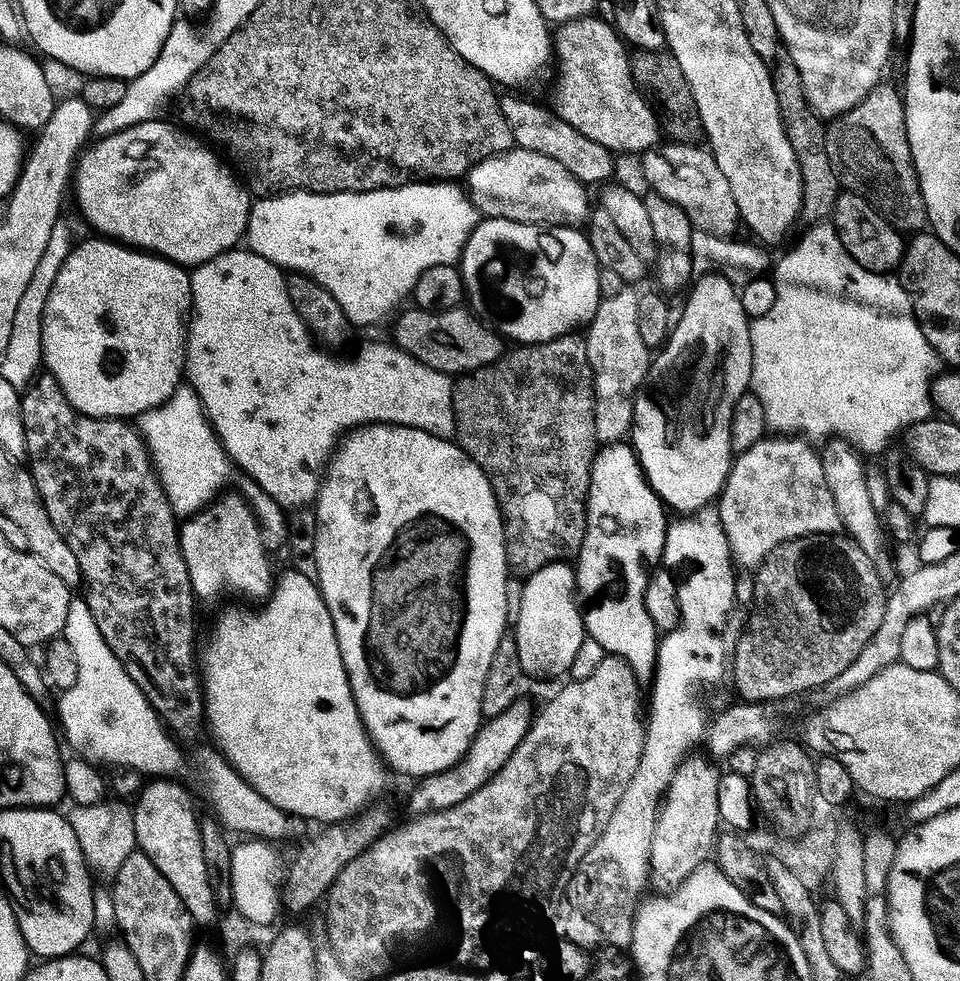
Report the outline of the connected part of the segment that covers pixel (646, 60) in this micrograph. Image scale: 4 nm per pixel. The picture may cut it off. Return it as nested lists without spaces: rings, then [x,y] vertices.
[[[666,50],[639,53],[632,62],[632,77],[645,97],[661,108],[664,119],[663,131],[675,144],[703,147],[707,141],[701,116],[693,101],[692,91],[682,74],[675,55]]]

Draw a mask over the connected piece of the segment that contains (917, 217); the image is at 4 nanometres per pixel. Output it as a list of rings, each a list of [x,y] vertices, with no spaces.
[[[881,82],[861,104],[854,106],[844,116],[837,116],[827,125],[828,153],[830,162],[840,179],[844,192],[853,192],[855,196],[862,197],[870,206],[874,206],[889,220],[901,234],[920,234],[929,227],[928,207],[926,198],[922,194],[920,175],[914,162],[914,154],[910,150],[910,138],[906,126],[904,113],[904,100],[899,91],[896,92]]]

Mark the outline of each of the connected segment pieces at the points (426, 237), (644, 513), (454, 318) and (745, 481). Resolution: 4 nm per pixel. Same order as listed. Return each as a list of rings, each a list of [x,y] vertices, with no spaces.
[[[413,182],[404,188],[384,188],[381,191],[372,192],[344,192],[342,195],[314,195],[312,192],[289,192],[282,196],[263,197],[255,201],[251,210],[251,218],[248,219],[248,234],[246,244],[249,251],[266,258],[277,268],[293,272],[297,275],[310,277],[318,285],[329,290],[334,295],[338,304],[342,306],[349,323],[353,327],[364,328],[372,326],[390,315],[404,299],[411,297],[418,286],[418,278],[431,268],[452,266],[459,261],[464,254],[464,247],[476,225],[481,223],[482,216],[475,205],[469,200],[469,194],[456,182]]]
[[[623,442],[605,447],[597,455],[596,465],[592,468],[592,489],[588,495],[588,529],[584,545],[578,557],[576,586],[581,597],[592,600],[592,605],[584,612],[584,627],[587,635],[599,644],[604,644],[616,636],[612,628],[628,624],[632,620],[632,608],[641,614],[648,610],[648,586],[650,571],[647,564],[659,565],[664,558],[670,520],[666,505],[660,495],[653,490],[644,476],[644,467],[636,457],[636,449],[631,443]]]
[[[463,307],[434,312],[411,311],[397,322],[394,344],[430,370],[459,378],[498,362],[506,354],[505,341],[487,323],[479,324],[476,321],[479,319]]]
[[[766,438],[758,442],[758,446],[735,457],[728,485],[718,502],[718,511],[732,548],[733,561],[741,569],[759,569],[772,553],[791,540],[807,536],[834,536],[841,531],[838,506],[831,487],[827,485],[821,453],[816,453],[811,447],[815,448],[804,438]]]

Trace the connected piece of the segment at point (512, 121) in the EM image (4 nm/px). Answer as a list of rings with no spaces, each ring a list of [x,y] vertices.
[[[514,96],[503,101],[504,117],[511,128],[513,143],[527,151],[535,151],[556,159],[572,172],[577,178],[592,175],[596,180],[608,180],[616,172],[617,157],[602,146],[590,142],[580,131],[574,130],[568,123],[557,120],[551,113],[542,110],[538,105],[520,100]]]

